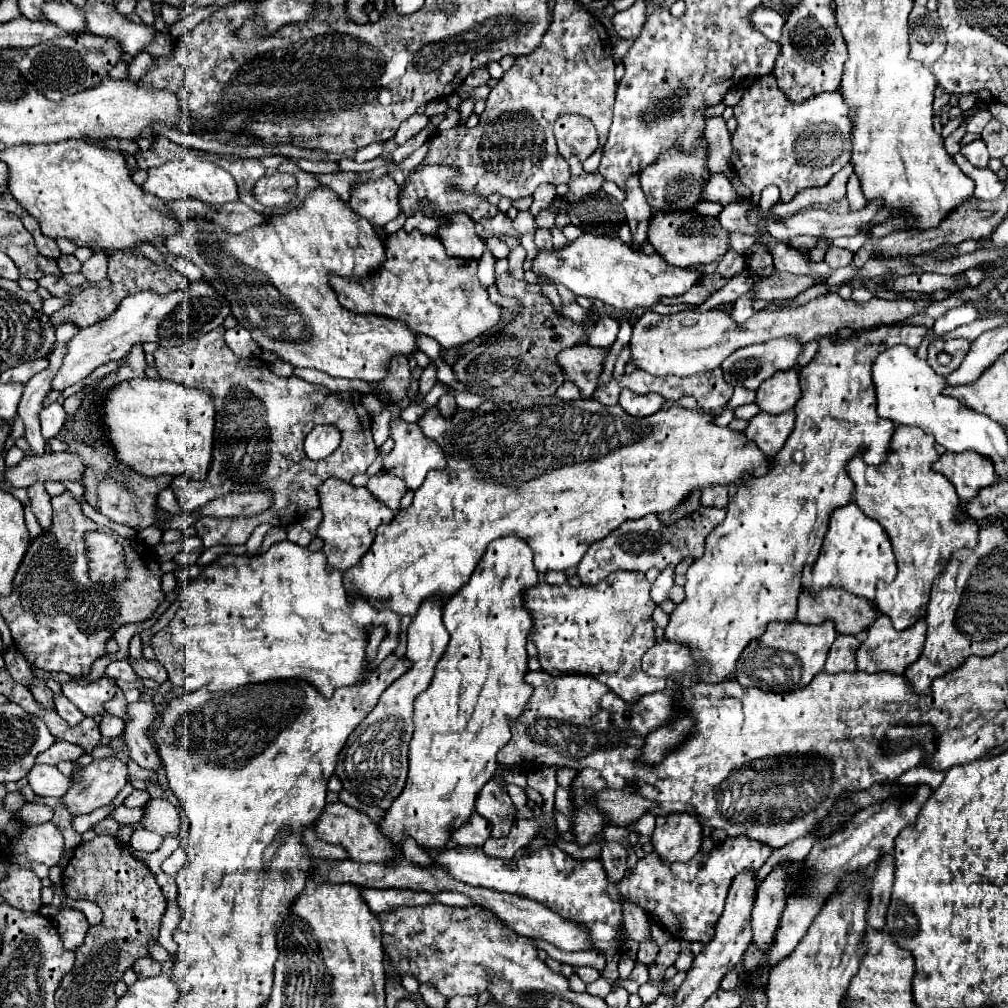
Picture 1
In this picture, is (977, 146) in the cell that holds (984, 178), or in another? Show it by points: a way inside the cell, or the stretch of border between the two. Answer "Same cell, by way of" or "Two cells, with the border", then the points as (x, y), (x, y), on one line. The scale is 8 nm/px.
Two cells, with the border (960, 152), (975, 167), (980, 167), (981, 169), (988, 168)

